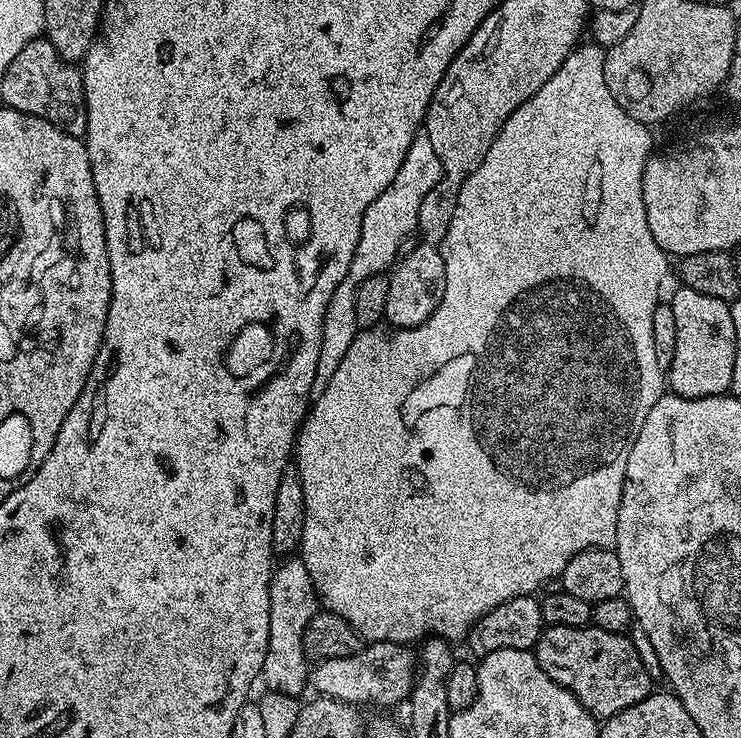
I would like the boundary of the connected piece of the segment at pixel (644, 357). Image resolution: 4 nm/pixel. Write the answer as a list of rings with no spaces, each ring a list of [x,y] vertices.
[[[584,42],[579,45],[554,70],[554,74],[498,130],[494,142],[490,142],[490,150],[486,150],[486,158],[482,158],[482,166],[466,178],[466,182],[460,188],[458,194],[458,207],[454,210],[454,218],[450,221],[450,230],[446,230],[442,251],[444,254],[444,265],[446,266],[446,294],[442,302],[438,302],[438,310],[413,328],[402,328],[393,331],[392,337],[383,336],[380,330],[357,331],[354,342],[350,342],[350,350],[339,364],[338,370],[334,370],[326,390],[315,397],[310,411],[305,415],[304,423],[300,425],[300,432],[296,435],[296,447],[294,449],[294,467],[296,475],[302,482],[302,498],[306,498],[306,522],[302,526],[302,538],[298,549],[298,559],[305,564],[309,571],[316,594],[323,611],[338,614],[338,618],[346,618],[350,626],[361,638],[361,641],[371,642],[381,640],[382,642],[394,642],[405,646],[411,645],[411,640],[420,642],[429,636],[440,636],[449,642],[463,641],[473,626],[494,606],[502,606],[502,602],[510,602],[510,598],[519,596],[531,596],[539,593],[539,588],[547,580],[555,581],[566,570],[566,562],[574,558],[587,548],[612,548],[616,543],[616,531],[618,530],[618,506],[622,502],[622,486],[626,478],[626,458],[630,458],[630,446],[634,446],[634,438],[638,438],[638,430],[642,430],[642,422],[646,422],[646,414],[658,402],[660,396],[666,392],[666,372],[658,366],[658,358],[654,358],[654,310],[661,303],[660,287],[664,284],[664,275],[668,272],[669,257],[660,249],[658,242],[654,242],[654,234],[650,234],[650,226],[646,222],[646,206],[642,198],[642,174],[648,161],[652,148],[652,136],[649,125],[638,122],[614,102],[614,94],[610,94],[610,86],[606,86],[606,74],[604,73],[604,53],[595,42]]]

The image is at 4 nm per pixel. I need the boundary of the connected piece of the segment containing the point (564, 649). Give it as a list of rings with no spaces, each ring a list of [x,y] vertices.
[[[548,626],[538,638],[534,649],[538,666],[582,702],[586,711],[597,718],[607,718],[642,702],[653,691],[654,679],[642,666],[629,637],[610,634],[595,626],[571,628]]]

